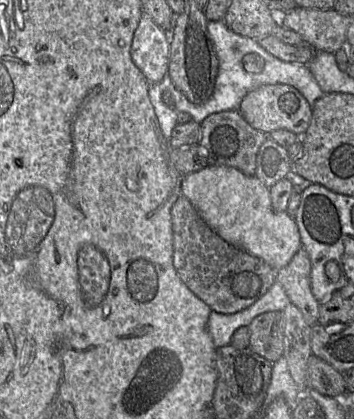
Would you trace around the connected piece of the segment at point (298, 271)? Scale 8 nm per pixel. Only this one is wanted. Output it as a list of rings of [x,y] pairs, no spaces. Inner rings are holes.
[[[300,247],[291,261],[276,271],[276,282],[301,311],[305,322],[310,326],[319,323],[319,302],[311,291],[311,261],[306,250]]]

